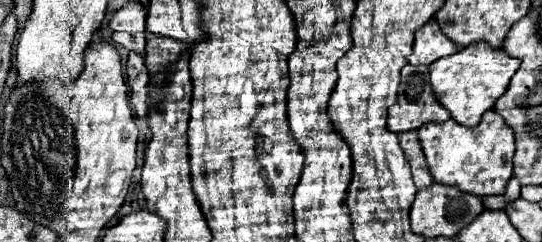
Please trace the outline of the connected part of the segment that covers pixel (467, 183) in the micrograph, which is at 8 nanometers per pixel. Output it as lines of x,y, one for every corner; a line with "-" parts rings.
496,111
484,113
476,127
462,127
454,119
418,129
418,139
424,149
428,169
436,183
456,185
464,193
502,195
512,177
514,133

